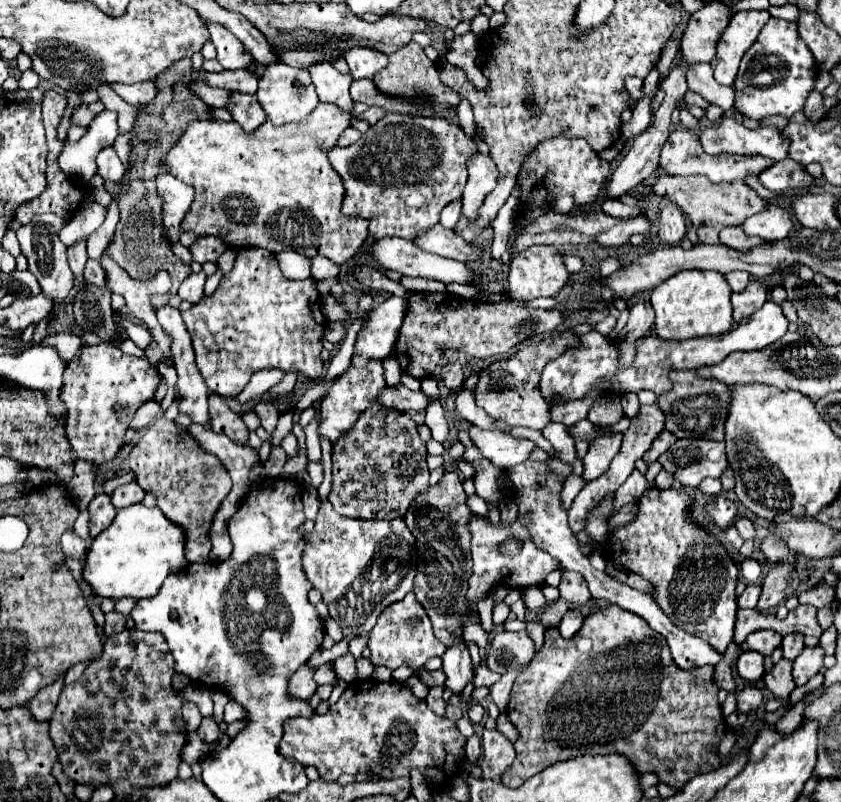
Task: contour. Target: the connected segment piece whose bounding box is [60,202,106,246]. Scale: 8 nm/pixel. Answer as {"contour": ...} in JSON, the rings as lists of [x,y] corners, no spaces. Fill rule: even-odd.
{"contour":[[[92,202],[92,204],[82,204],[72,222],[60,232],[60,240],[68,246],[68,244],[74,244],[76,240],[80,240],[80,236],[90,236],[102,222],[104,222],[104,216],[106,216],[106,210],[104,206],[100,206],[98,202]]]}

